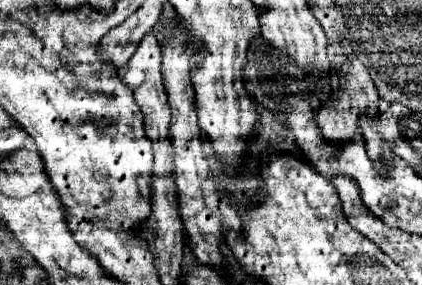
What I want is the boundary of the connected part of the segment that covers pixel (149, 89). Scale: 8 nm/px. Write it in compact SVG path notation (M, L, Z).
M146 33L144 39L140 41L140 45L138 45L138 51L132 55L132 59L126 63L126 67L120 69L120 75L126 77L126 85L132 89L136 105L144 113L148 127L156 125L156 127L162 127L162 131L166 131L166 125L170 121L170 107L168 107L168 101L166 101L164 85L162 85L160 63L162 63L162 55L160 55L158 41L152 33Z

